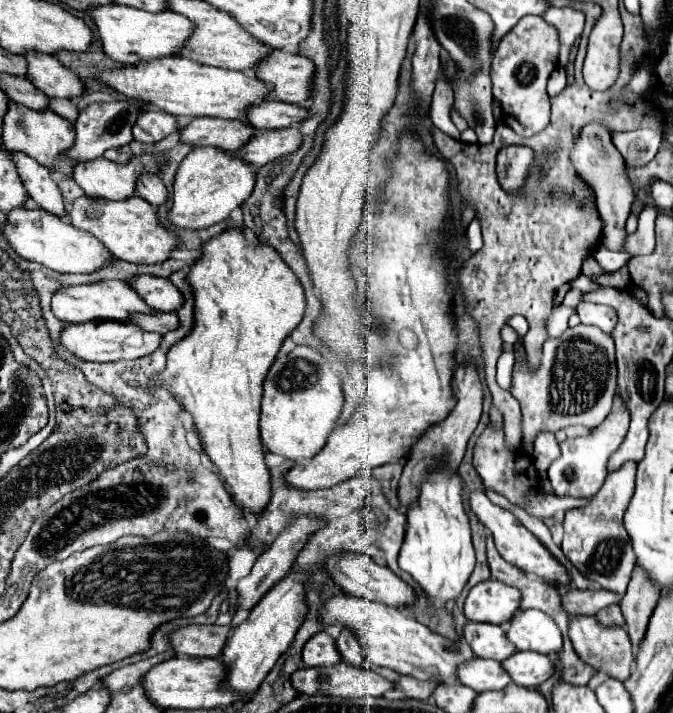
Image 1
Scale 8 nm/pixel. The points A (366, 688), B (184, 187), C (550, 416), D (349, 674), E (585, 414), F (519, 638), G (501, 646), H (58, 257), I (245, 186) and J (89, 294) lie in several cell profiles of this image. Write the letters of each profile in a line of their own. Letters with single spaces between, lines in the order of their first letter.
A D
B I
C E
F
G
H
J

